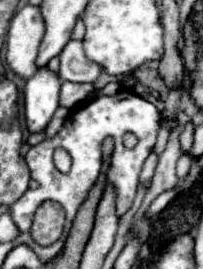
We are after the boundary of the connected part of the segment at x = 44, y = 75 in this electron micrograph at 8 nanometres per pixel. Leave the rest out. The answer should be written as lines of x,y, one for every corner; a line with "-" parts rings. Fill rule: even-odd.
40,68
36,78
30,78
24,88
26,126
30,134
42,132
58,108
58,90
62,80
48,68

